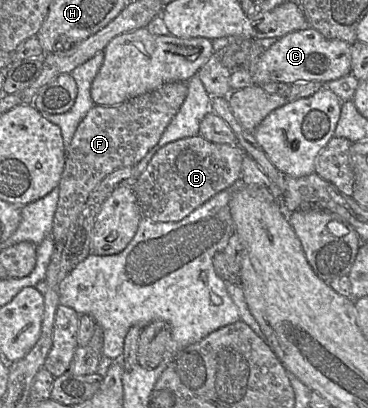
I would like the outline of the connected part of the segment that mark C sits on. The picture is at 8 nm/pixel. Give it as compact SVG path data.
M311 27L290 32L263 51L253 70L232 70L229 78L230 88L234 91L268 82L292 84L299 81L318 81L325 84L351 73L350 46L341 40L327 39Z

